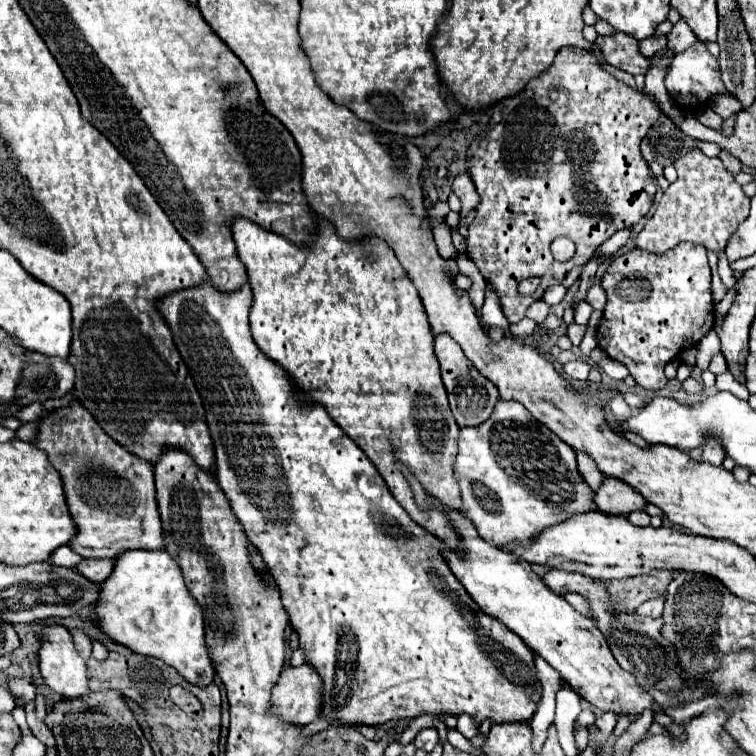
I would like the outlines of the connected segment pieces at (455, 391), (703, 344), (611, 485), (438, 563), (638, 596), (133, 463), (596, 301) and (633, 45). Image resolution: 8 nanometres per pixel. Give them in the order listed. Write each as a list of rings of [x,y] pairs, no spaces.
[[[436,336],[434,352],[436,352],[440,368],[442,368],[442,380],[444,380],[446,392],[448,392],[450,410],[452,410],[458,426],[468,428],[468,426],[480,426],[482,422],[486,422],[498,402],[496,386],[492,382],[488,382],[484,376],[480,376],[480,372],[476,372],[474,364],[464,356],[462,348],[450,336]]]
[[[710,332],[704,340],[700,340],[698,344],[698,352],[696,352],[696,368],[700,368],[702,372],[708,369],[710,358],[718,352],[718,338]]]
[[[606,478],[602,488],[596,492],[596,504],[598,510],[606,514],[628,516],[632,510],[642,510],[648,502],[622,480]]]
[[[206,280],[200,286],[180,290],[176,294],[168,294],[162,300],[158,300],[158,310],[168,322],[174,334],[174,342],[186,366],[190,368],[190,372],[194,372],[192,378],[196,382],[196,388],[206,408],[206,420],[208,420],[208,428],[212,432],[214,450],[216,450],[216,480],[224,490],[236,518],[244,526],[248,540],[258,548],[258,552],[262,554],[264,562],[270,568],[270,574],[274,576],[280,588],[282,604],[290,616],[290,624],[300,636],[300,648],[304,652],[306,664],[312,666],[322,680],[324,690],[322,690],[320,718],[332,722],[334,726],[382,726],[386,722],[396,722],[402,718],[418,718],[422,714],[434,714],[434,716],[468,714],[476,720],[478,726],[484,720],[490,720],[492,724],[530,722],[542,698],[542,686],[536,676],[532,650],[520,640],[520,636],[516,636],[514,632],[508,632],[508,628],[504,628],[504,624],[500,624],[496,618],[480,612],[478,604],[468,596],[468,592],[464,592],[464,586],[456,580],[456,576],[452,576],[452,570],[448,568],[448,562],[440,550],[442,544],[434,540],[430,532],[418,526],[408,516],[408,512],[394,500],[394,496],[390,496],[390,490],[386,488],[382,476],[378,474],[374,464],[366,458],[366,454],[360,452],[356,442],[350,440],[330,420],[330,416],[326,416],[322,406],[304,402],[288,382],[286,372],[282,372],[278,364],[272,364],[272,360],[268,360],[260,352],[260,348],[256,348],[250,336],[250,324],[248,324],[250,308],[252,308],[252,292],[248,284],[244,284],[238,292],[222,294],[212,286],[210,280]]]
[[[656,570],[650,572],[648,576],[634,576],[634,578],[624,578],[624,580],[612,580],[608,582],[608,592],[620,608],[626,612],[636,610],[640,604],[646,600],[652,600],[656,596],[666,594],[666,586],[672,580],[670,570]]]
[[[72,402],[64,408],[48,412],[38,422],[38,436],[34,446],[48,454],[48,462],[56,468],[64,482],[64,496],[70,516],[76,524],[76,536],[70,540],[70,548],[82,558],[116,558],[126,550],[162,550],[162,524],[154,496],[154,466],[146,460],[132,456],[120,444],[116,444],[92,418],[92,414],[80,404]]]
[[[596,284],[596,286],[592,286],[592,288],[588,290],[588,294],[586,294],[584,300],[586,300],[594,310],[604,310],[604,306],[606,306],[606,292],[602,290],[600,284]]]
[[[620,32],[614,36],[598,36],[596,46],[612,66],[628,74],[646,74],[650,68],[650,58],[640,54],[638,40],[632,40],[632,36],[624,36]]]

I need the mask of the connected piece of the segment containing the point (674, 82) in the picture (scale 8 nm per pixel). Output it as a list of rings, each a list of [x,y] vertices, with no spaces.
[[[696,42],[688,50],[684,50],[682,54],[676,54],[672,58],[672,64],[666,74],[666,88],[668,88],[668,94],[674,100],[674,104],[682,112],[688,112],[688,114],[692,114],[692,112],[698,114],[700,110],[704,110],[704,106],[708,106],[708,100],[712,96],[716,96],[718,92],[724,92],[718,60],[707,50],[706,44]]]

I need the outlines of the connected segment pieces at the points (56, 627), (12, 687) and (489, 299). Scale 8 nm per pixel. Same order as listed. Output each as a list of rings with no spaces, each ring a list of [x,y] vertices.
[[[38,620],[38,628],[34,628],[34,634],[40,640],[40,650],[38,650],[38,662],[40,662],[40,674],[44,678],[44,684],[50,686],[54,692],[58,692],[64,698],[80,698],[84,694],[90,692],[88,688],[88,678],[86,678],[86,664],[84,660],[80,660],[78,652],[74,650],[74,642],[72,642],[72,634],[68,632],[68,628],[60,626],[60,624],[46,624],[48,620]]]
[[[12,678],[12,680],[8,682],[8,690],[10,690],[16,698],[20,698],[20,700],[24,700],[24,702],[30,702],[30,700],[36,698],[36,688],[34,688],[34,684],[32,684],[28,678]]]
[[[486,286],[486,300],[482,306],[482,322],[486,326],[500,326],[504,332],[508,332],[508,320],[502,316],[500,300],[492,286]]]

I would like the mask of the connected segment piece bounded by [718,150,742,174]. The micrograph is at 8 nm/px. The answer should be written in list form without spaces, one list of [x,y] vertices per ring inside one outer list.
[[[722,150],[718,158],[720,158],[720,160],[722,160],[722,164],[730,170],[730,174],[738,174],[738,172],[740,172],[740,166],[742,166],[742,164],[740,164],[740,160],[738,160],[738,158],[734,158],[732,154],[728,154],[728,152],[724,152],[724,150]]]

